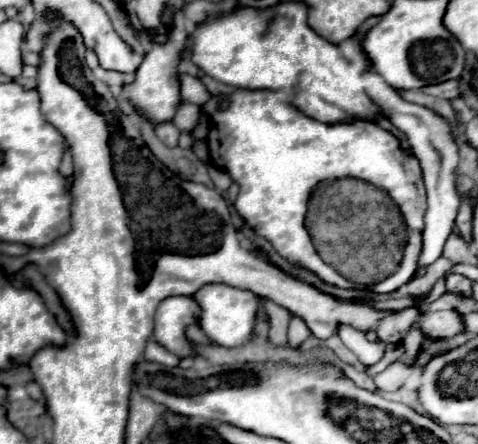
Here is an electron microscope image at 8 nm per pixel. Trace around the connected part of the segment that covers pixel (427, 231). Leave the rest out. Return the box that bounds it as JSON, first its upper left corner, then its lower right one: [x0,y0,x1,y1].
[364,71,460,273]

